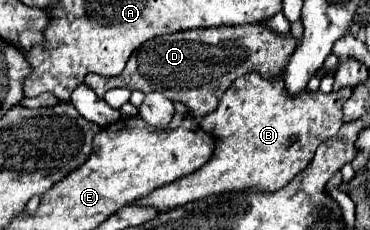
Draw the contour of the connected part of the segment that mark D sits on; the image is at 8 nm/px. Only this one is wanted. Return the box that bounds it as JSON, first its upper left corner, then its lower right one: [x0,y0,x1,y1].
[83,23,297,121]

